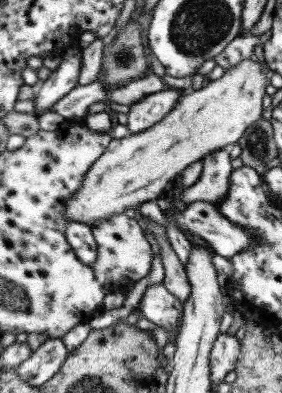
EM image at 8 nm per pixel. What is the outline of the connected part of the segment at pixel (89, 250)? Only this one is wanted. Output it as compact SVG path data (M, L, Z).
M72 222L66 225L65 238L81 264L93 268L97 262L97 243L92 227L83 223Z

